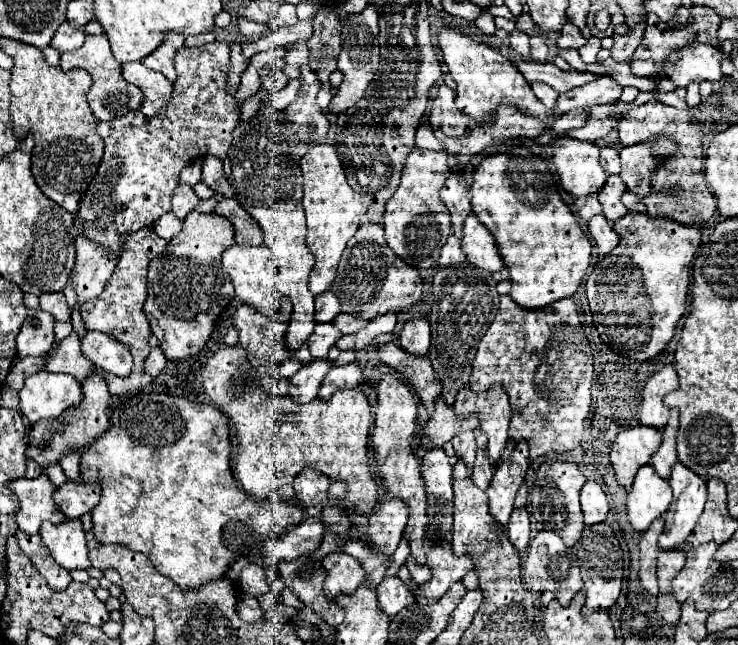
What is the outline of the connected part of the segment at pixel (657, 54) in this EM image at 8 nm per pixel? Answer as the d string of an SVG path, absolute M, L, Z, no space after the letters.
M680 6L678 12L674 14L672 20L668 22L662 22L660 18L656 18L656 14L650 14L648 18L648 28L644 30L644 38L642 38L642 44L636 48L632 60L652 60L656 64L664 62L664 58L676 50L676 46L684 46L688 42L706 42L706 44L712 44L716 48L722 48L722 44L718 42L718 26L720 26L720 16L716 16L710 8L706 6L692 6L692 8L684 8Z

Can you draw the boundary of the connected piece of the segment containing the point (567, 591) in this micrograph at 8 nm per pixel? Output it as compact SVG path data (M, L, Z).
M538 532L538 536L528 546L522 570L524 570L524 586L528 590L534 592L550 590L562 606L568 606L570 600L576 596L576 592L582 590L582 576L576 554L562 544L556 532Z

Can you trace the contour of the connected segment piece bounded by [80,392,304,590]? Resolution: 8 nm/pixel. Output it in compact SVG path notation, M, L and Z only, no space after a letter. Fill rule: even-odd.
M138 392L132 396L124 396L120 400L118 406L112 408L110 414L110 430L100 436L96 442L90 444L90 448L82 454L80 458L80 478L84 474L86 482L98 482L102 488L102 498L100 502L94 506L92 510L92 524L94 524L94 536L98 542L102 544L122 544L128 546L130 550L142 552L148 556L148 560L154 564L154 568L162 574L172 578L172 582L180 588L198 588L204 582L216 580L220 576L224 576L230 568L232 562L236 562L238 558L246 556L252 548L260 548L264 544L264 540L268 538L276 538L288 530L292 530L294 526L298 526L304 520L304 512L288 502L280 502L280 500L256 500L252 496L248 496L242 486L238 488L234 484L232 478L232 470L230 470L230 450L232 450L232 442L230 442L230 428L228 428L228 418L214 406L210 404L200 404L200 402L192 402L180 396L164 396L162 392Z

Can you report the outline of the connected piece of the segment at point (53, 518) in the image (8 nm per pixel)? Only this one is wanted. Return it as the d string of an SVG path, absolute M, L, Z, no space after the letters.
M40 474L34 480L12 480L8 482L8 488L18 496L20 506L16 512L16 524L24 534L36 534L44 520L52 524L64 522L64 514L60 514L60 510L56 510L56 504L52 502L56 488L46 474Z

